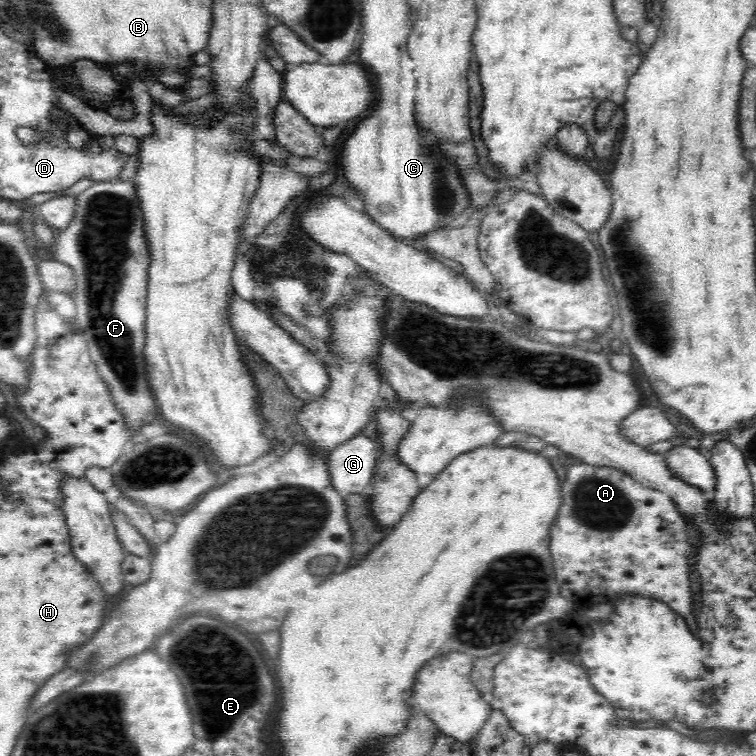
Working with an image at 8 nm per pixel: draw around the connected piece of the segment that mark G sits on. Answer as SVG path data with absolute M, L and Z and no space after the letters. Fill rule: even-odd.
M358 434L336 445L325 457L333 488L343 497L369 491L380 447Z

